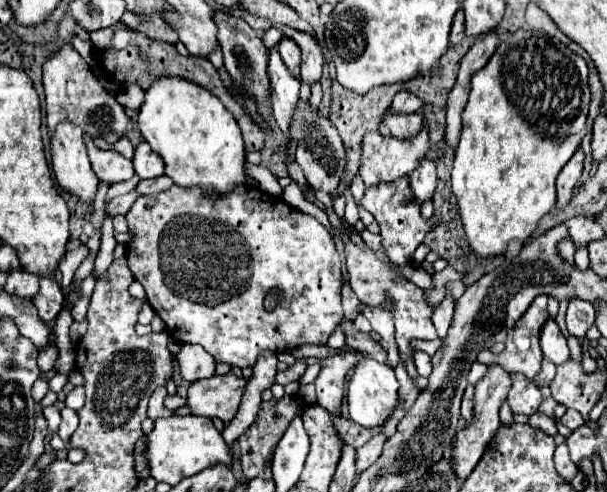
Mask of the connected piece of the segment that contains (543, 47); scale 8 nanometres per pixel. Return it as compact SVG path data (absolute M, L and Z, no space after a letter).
M518 29L514 33L508 33L502 37L498 49L490 57L490 61L474 73L472 77L472 91L470 99L462 111L462 131L460 131L460 141L456 147L456 157L454 157L454 169L452 169L452 191L456 195L456 201L460 205L460 215L462 215L462 225L468 235L468 245L478 257L496 257L506 251L508 241L520 239L528 241L532 237L532 231L536 229L538 221L556 205L556 177L560 169L570 161L574 151L578 149L584 133L586 133L586 115L588 115L588 105L590 105L590 89L588 89L588 67L586 61L570 51L566 43L562 43L558 37L546 35L542 31L528 31L528 29Z

